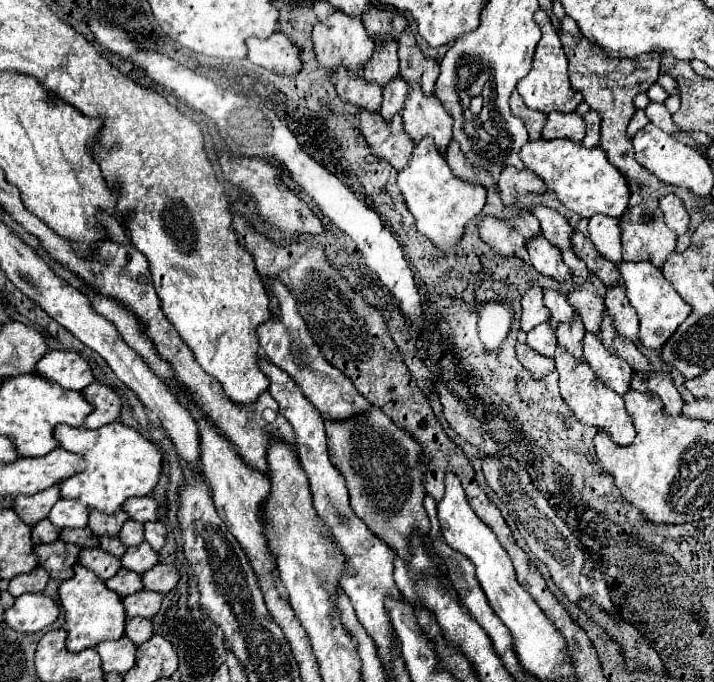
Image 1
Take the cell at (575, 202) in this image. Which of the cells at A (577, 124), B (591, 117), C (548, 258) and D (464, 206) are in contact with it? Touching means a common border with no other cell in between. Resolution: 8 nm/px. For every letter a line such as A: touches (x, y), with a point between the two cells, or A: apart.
A: touches (561, 138)
B: touches (589, 146)
C: apart
D: apart

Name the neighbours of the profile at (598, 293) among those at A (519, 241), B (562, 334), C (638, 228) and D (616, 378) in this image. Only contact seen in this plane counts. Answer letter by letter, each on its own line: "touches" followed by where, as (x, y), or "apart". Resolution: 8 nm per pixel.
A: apart
B: touches (581, 322)
C: apart
D: touches (592, 333)

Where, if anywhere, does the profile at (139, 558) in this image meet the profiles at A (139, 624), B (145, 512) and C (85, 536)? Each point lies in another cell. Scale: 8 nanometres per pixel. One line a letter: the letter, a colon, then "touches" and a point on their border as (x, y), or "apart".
A: apart
B: apart
C: apart

